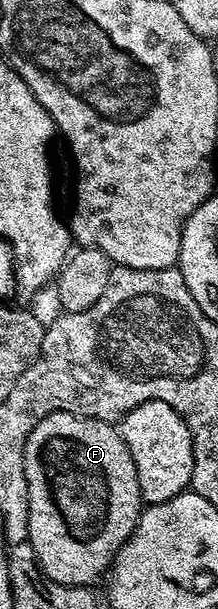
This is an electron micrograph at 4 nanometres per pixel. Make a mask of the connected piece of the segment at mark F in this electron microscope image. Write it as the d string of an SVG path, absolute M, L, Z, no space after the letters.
M52 412L43 418L31 430L25 443L25 473L27 474L27 498L29 499L29 539L28 543L35 550L41 568L60 584L68 584L71 588L93 586L97 579L104 577L113 567L113 559L123 545L129 541L129 535L135 530L137 519L143 511L143 501L139 490L139 478L135 470L135 462L131 458L131 450L127 450L127 442L123 442L120 431L108 420L93 420L89 416L76 416L70 412Z

